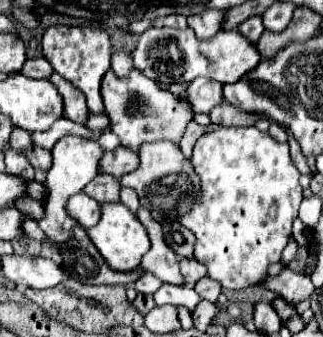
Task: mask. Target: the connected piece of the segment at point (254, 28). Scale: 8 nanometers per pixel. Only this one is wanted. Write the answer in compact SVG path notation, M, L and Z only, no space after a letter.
M255 16L255 18L249 18L245 20L243 24L239 24L239 32L253 44L257 44L257 40L261 38L261 34L265 32L265 26L261 22L261 16Z

